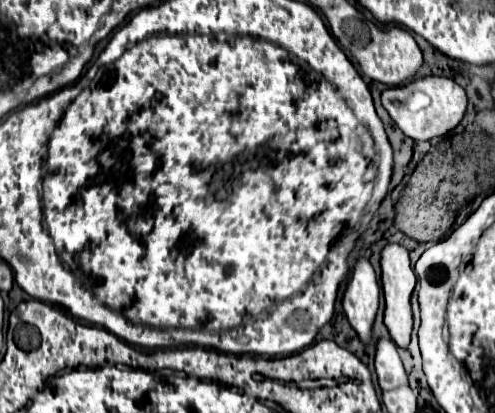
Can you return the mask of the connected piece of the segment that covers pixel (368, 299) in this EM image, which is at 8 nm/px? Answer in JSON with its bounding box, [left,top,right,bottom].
[341,257,379,341]

